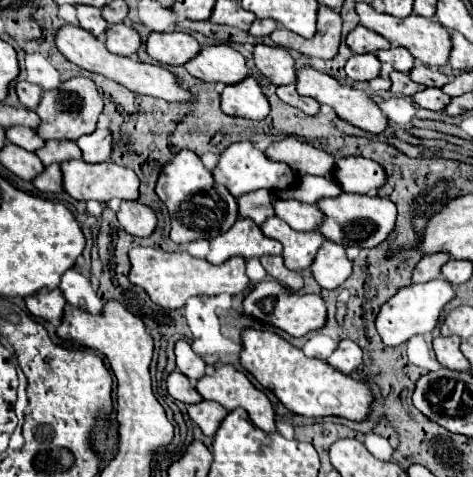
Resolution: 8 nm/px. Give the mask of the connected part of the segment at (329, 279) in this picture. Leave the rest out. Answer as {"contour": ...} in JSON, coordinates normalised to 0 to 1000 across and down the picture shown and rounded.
{"contour":[[[685,505],[660,551],[660,572],[685,606],[719,602],[744,577],[744,547],[732,539],[727,514]]]}

